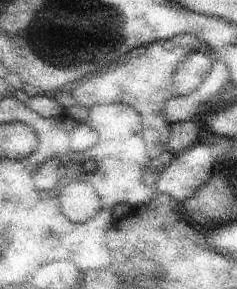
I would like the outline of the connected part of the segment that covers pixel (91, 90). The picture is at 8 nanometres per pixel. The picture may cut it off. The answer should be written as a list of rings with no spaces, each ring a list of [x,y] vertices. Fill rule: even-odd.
[[[180,33],[171,39],[154,41],[146,45],[142,51],[131,54],[125,60],[121,60],[101,73],[96,73],[95,77],[78,81],[69,92],[78,105],[88,108],[99,104],[125,104],[134,107],[134,110],[142,117],[142,138],[148,155],[151,159],[156,159],[168,149],[172,124],[167,122],[163,112],[168,101],[176,97],[173,83],[176,67],[184,61],[186,53],[192,49],[204,49],[208,55],[212,55],[204,39],[196,37],[194,33]]]

